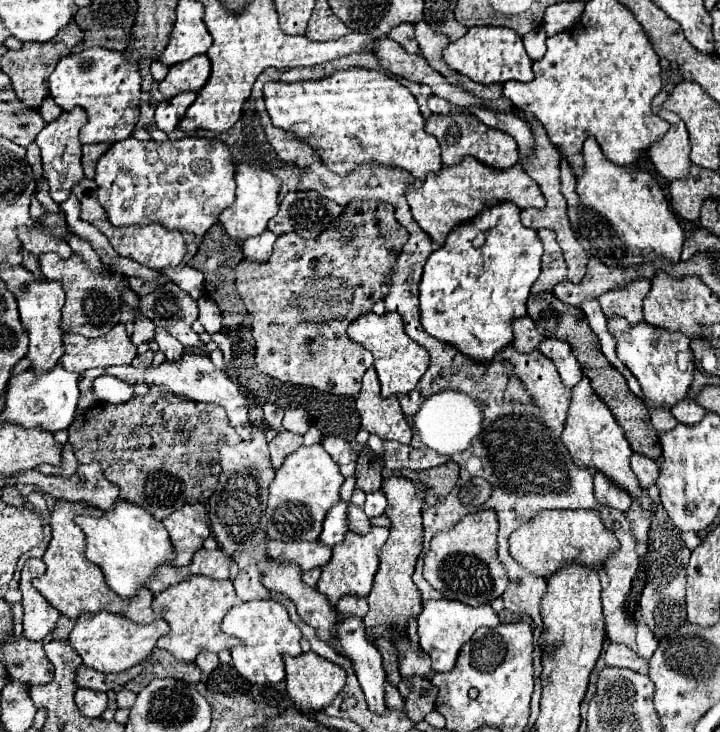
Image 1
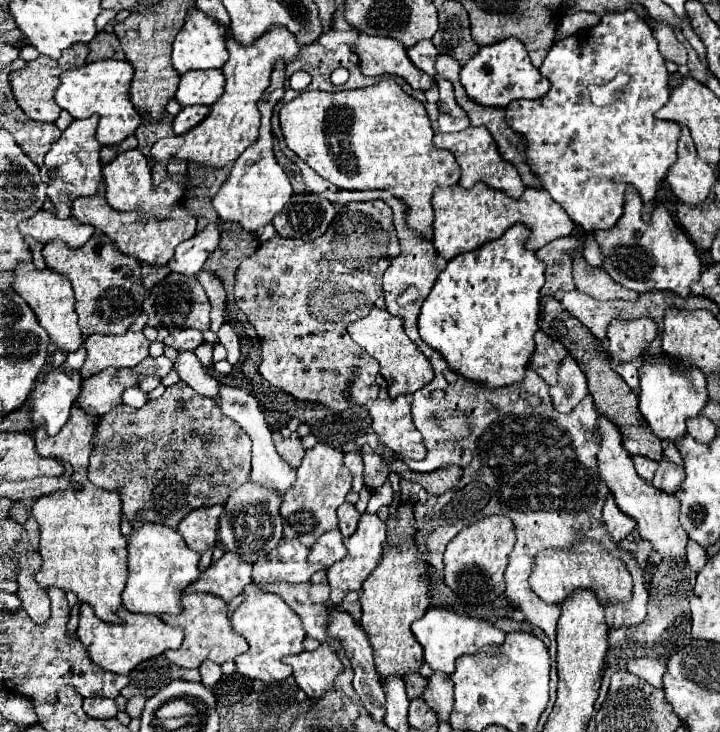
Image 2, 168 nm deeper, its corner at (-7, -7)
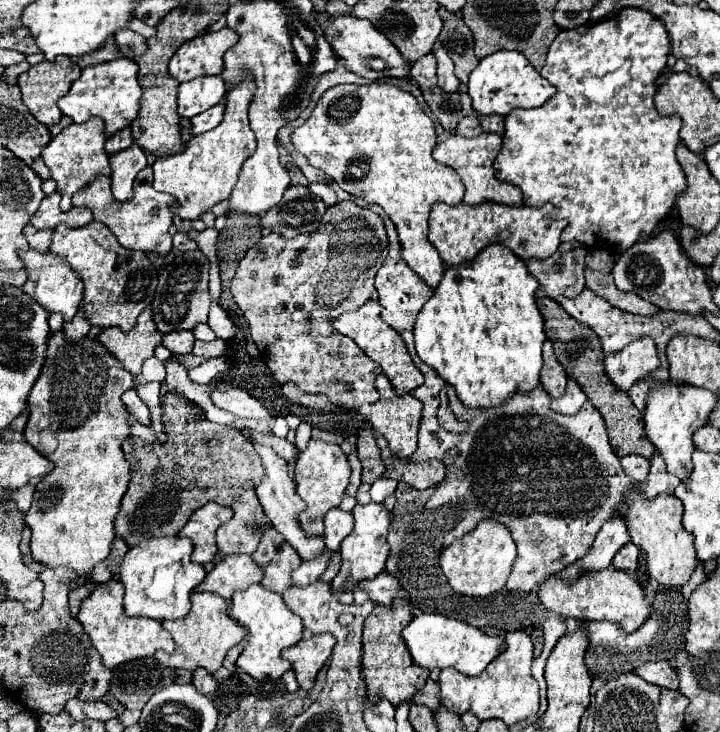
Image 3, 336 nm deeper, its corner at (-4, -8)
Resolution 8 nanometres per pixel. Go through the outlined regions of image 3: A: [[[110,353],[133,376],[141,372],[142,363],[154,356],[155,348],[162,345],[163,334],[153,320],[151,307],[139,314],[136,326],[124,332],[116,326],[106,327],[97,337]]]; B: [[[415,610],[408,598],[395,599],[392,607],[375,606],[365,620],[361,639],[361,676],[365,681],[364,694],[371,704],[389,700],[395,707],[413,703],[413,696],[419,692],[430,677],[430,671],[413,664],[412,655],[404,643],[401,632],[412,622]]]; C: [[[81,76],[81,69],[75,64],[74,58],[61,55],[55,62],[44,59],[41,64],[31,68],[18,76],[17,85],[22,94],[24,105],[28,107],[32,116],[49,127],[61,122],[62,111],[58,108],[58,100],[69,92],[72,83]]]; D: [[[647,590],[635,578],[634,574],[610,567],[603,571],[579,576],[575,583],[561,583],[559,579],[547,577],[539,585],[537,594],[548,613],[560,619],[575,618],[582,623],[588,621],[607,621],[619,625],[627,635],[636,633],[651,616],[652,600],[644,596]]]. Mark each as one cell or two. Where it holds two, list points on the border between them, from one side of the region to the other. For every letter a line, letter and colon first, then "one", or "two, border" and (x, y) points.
A: one
B: one
C: one
D: one

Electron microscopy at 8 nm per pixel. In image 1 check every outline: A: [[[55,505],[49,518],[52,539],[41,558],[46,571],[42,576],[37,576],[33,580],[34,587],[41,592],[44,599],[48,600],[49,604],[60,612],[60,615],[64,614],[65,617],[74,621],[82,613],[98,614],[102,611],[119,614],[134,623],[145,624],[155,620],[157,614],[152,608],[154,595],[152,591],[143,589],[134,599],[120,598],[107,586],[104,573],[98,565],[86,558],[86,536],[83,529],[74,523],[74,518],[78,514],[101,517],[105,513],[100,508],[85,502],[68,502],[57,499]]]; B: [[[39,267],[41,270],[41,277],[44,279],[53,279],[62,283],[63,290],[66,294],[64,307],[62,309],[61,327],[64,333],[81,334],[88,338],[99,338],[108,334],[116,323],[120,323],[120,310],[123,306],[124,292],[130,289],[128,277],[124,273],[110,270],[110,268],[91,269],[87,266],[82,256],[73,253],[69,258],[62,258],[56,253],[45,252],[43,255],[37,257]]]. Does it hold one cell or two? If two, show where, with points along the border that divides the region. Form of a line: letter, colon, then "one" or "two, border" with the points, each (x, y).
A: one
B: one

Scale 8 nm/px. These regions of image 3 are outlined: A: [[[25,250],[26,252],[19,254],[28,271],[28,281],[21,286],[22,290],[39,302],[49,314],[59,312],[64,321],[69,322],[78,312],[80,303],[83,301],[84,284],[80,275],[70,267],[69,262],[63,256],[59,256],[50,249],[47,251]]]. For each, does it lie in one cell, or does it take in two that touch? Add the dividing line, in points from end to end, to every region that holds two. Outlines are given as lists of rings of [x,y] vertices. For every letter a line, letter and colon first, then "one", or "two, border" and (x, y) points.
A: one

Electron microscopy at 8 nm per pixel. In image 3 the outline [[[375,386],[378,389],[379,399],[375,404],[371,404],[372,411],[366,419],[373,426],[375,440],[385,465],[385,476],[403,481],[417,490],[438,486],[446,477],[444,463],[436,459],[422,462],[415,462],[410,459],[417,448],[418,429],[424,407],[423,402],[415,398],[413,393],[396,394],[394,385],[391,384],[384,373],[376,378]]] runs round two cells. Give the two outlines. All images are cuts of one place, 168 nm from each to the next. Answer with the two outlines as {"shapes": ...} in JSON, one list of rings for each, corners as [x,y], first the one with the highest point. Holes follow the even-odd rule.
{"shapes":[[[[381,373],[375,380],[375,386],[378,389],[379,399],[375,404],[371,404],[371,412],[367,421],[370,421],[373,429],[384,436],[388,442],[391,452],[398,458],[410,459],[410,456],[416,451],[418,443],[418,429],[422,417],[423,402],[413,396],[413,393],[396,394],[394,385],[389,378]]],[[[373,431],[378,449],[385,465],[385,476],[403,481],[417,490],[436,487],[445,480],[446,468],[440,460],[431,459],[415,462],[411,459],[398,458],[388,447],[384,436]]]]}

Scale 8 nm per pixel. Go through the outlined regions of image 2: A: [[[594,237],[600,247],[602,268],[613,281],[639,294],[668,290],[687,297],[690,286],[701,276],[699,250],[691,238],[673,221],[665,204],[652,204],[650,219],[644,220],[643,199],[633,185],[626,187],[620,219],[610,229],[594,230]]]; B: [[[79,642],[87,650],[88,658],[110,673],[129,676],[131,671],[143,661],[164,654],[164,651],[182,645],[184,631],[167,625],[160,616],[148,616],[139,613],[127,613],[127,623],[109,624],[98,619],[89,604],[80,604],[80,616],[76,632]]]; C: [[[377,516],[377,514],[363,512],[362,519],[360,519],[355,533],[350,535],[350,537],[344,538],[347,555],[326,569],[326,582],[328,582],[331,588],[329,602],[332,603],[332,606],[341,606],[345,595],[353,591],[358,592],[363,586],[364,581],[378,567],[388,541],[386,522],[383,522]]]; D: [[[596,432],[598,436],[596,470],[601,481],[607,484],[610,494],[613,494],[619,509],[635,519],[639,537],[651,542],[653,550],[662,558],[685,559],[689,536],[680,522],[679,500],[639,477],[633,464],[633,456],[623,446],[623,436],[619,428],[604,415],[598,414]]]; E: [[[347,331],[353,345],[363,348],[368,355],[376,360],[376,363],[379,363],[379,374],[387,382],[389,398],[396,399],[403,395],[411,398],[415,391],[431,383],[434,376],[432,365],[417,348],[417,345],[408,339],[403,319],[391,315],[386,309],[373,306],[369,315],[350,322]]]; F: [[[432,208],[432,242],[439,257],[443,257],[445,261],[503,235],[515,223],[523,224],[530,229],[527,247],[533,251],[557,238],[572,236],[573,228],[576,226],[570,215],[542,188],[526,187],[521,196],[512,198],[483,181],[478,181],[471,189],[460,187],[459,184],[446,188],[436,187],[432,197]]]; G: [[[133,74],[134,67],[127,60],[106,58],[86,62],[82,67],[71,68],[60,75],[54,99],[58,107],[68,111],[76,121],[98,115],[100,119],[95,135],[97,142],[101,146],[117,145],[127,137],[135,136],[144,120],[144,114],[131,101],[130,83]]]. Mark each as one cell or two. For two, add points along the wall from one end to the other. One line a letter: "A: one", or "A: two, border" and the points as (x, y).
A: one
B: one
C: one
D: one
E: one
F: one
G: one

